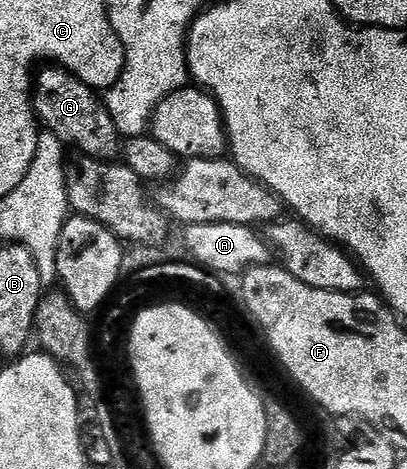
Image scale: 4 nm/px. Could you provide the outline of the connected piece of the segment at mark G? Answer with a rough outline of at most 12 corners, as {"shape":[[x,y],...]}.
{"shape":[[61,66],[37,74],[39,122],[83,156],[122,136],[101,94]]}

